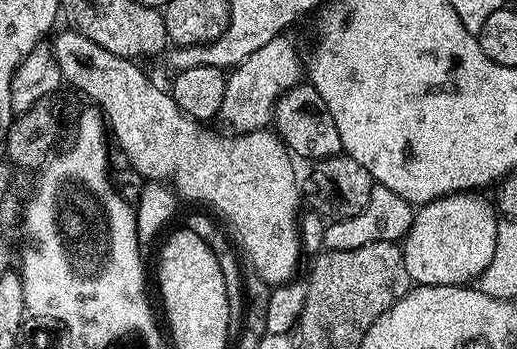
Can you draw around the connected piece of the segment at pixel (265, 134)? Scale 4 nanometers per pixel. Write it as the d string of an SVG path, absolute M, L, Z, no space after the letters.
M65 28L65 31L58 36L57 39L51 42L53 47L53 55L55 60L59 64L59 72L61 73L62 79L66 83L69 82L78 90L81 94L86 94L90 98L92 105L96 109L100 110L106 123L108 129L111 131L112 141L115 143L115 146L118 146L119 149L125 153L125 158L127 161L133 165L133 170L137 174L142 174L142 179L152 180L155 182L169 183L172 186L172 189L176 191L182 199L185 198L189 202L202 202L205 207L210 211L218 210L219 213L225 217L224 225L230 226L233 229L232 237L235 239L237 237L236 245L239 247L241 245L240 253L243 255L245 253L244 261L250 262L253 265L253 270L262 278L263 281L269 282L270 287L283 286L287 282L294 281L298 277L297 274L297 265L301 262L301 254L303 255L303 247L301 244L301 232L299 229L299 215L302 213L303 207L301 207L301 190L297 187L297 170L293 167L293 162L295 163L294 155L291 153L288 146L277 137L276 133L272 129L266 128L264 130L253 130L249 134L238 134L234 133L233 138L224 138L221 134L216 134L213 130L208 130L210 127L208 125L197 122L193 118L189 118L186 114L182 114L179 104L175 104L172 93L168 89L160 90L157 86L152 86L149 83L149 78L140 70L138 63L131 58L120 58L115 56L115 52L107 52L107 48L99 48L99 44L95 44L91 40L87 40L87 36L83 36L77 30L72 28Z

